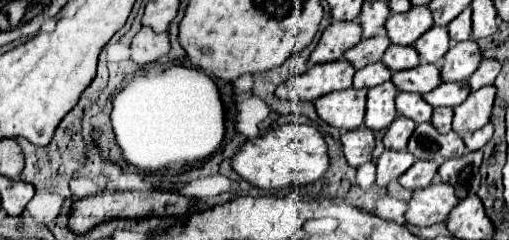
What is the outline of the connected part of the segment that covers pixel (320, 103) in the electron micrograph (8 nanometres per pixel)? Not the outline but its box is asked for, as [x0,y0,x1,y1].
[314,89,368,129]

